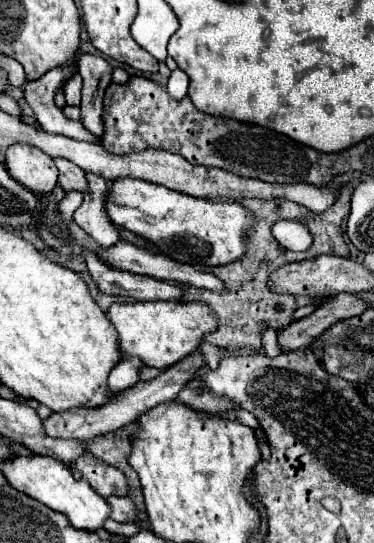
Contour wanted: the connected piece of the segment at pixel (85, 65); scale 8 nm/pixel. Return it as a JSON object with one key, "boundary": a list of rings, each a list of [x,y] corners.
{"boundary":[[[82,52],[78,58],[78,72],[84,80],[82,88],[82,124],[98,138],[104,134],[104,124],[102,124],[102,98],[104,90],[110,84],[110,74],[112,66],[100,58],[92,56],[88,52]]]}

